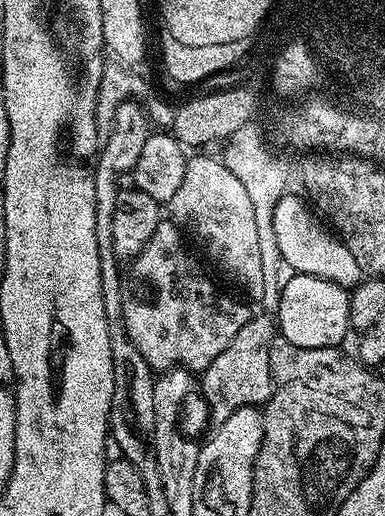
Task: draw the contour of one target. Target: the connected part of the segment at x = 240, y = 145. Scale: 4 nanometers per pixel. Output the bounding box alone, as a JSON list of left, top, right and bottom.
[223,123,288,314]

